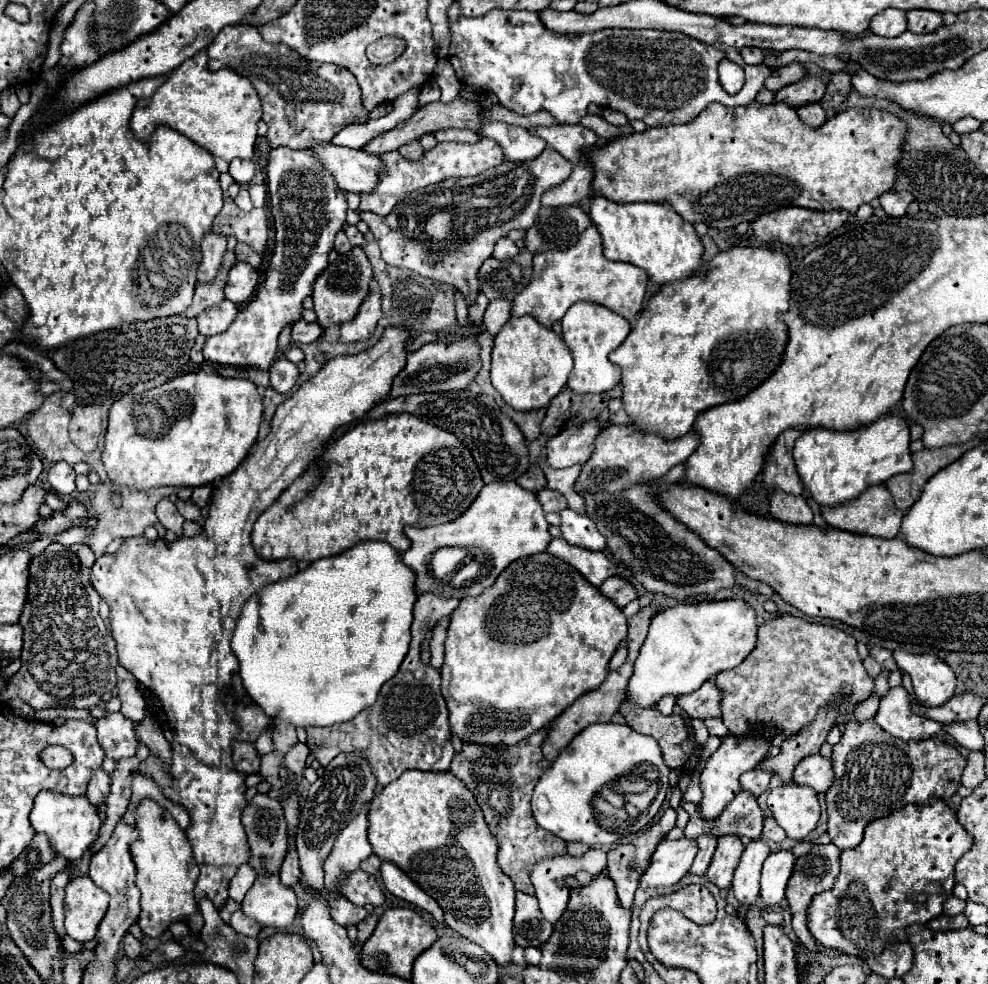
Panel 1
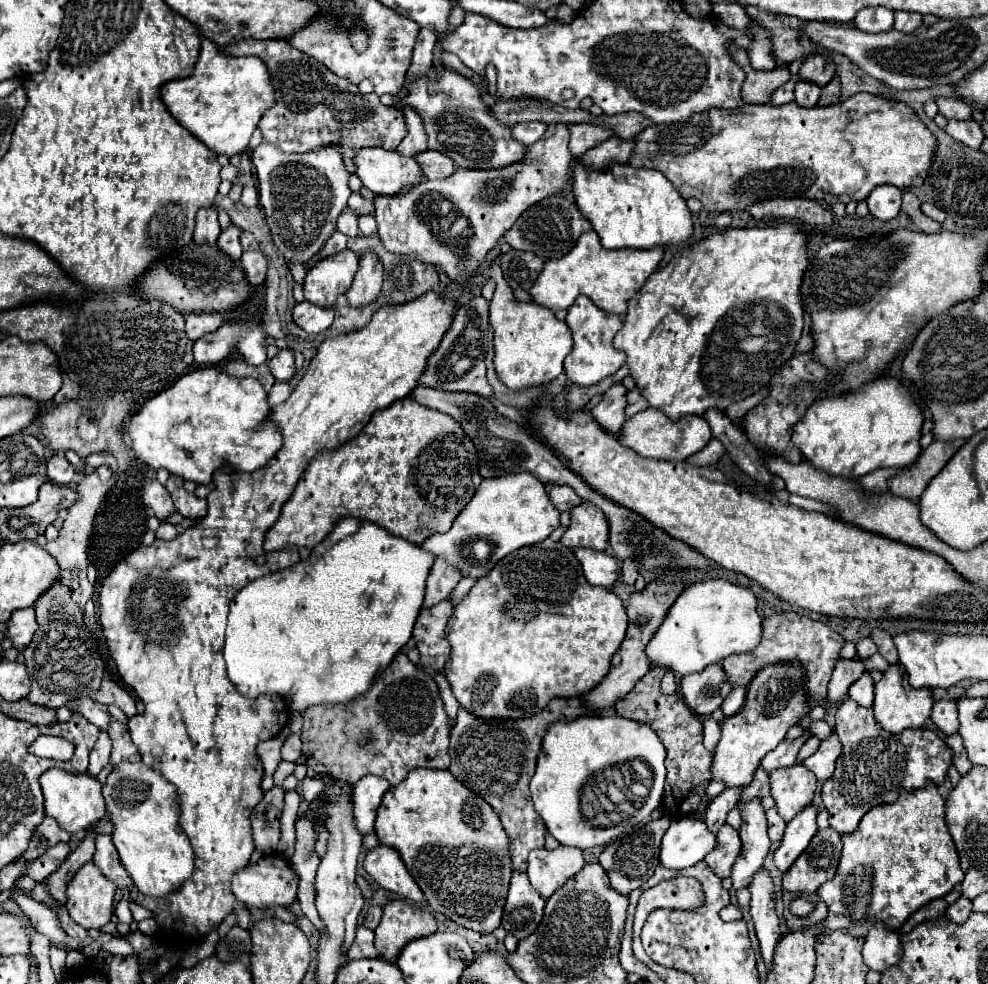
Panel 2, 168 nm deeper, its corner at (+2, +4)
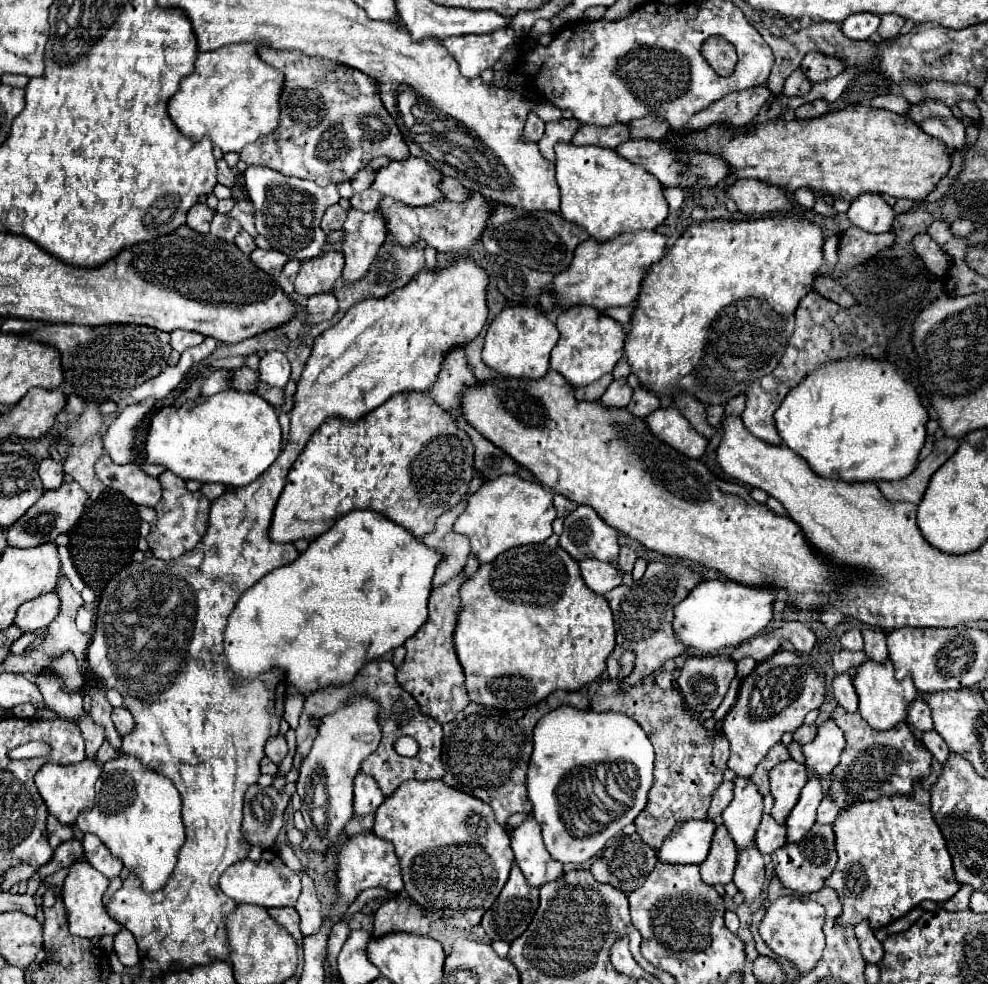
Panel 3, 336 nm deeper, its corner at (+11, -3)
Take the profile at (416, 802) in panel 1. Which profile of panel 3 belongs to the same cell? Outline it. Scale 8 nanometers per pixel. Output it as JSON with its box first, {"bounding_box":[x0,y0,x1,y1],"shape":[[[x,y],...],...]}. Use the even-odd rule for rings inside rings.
{"bounding_box":[373,781,513,931],"shape":[[[409,781],[403,783],[391,797],[387,797],[375,813],[373,833],[385,841],[391,841],[401,863],[405,891],[423,909],[433,911],[449,927],[471,931],[477,927],[499,897],[511,865],[513,851],[507,831],[495,821],[493,809],[457,789],[447,787],[443,781]]]}

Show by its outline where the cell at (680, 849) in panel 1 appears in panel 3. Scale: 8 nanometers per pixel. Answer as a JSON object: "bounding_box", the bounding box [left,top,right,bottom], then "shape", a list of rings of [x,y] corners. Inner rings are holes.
{"bounding_box":[657,821,715,865],"shape":[[[687,821],[675,827],[657,853],[665,865],[701,865],[707,859],[711,837],[715,831],[713,821]]]}

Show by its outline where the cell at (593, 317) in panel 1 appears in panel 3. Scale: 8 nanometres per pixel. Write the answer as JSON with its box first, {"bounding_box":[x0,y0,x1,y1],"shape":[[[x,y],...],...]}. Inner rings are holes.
{"bounding_box":[551,305,623,387],"shape":[[[577,305],[561,311],[557,317],[557,329],[561,339],[551,351],[551,369],[561,373],[573,387],[585,387],[605,373],[611,373],[615,363],[623,357],[623,327],[609,315],[595,311],[593,307]]]}

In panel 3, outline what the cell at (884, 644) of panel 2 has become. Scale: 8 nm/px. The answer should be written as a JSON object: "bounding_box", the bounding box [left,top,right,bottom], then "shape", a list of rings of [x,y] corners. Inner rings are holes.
{"bounding_box":[863,629,887,663],"shape":[[[863,629],[863,639],[865,639],[865,655],[867,655],[867,659],[883,663],[887,659],[885,633],[873,631],[873,629]]]}

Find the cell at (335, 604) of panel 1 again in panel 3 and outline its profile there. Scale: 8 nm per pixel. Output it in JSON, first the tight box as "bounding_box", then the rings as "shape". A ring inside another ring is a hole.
{"bounding_box":[223,511,441,695],"shape":[[[351,511],[349,515],[343,515],[341,519],[335,521],[335,525],[329,531],[325,531],[315,541],[311,541],[307,551],[301,553],[297,561],[265,575],[261,581],[257,581],[253,587],[249,587],[241,595],[241,599],[233,607],[227,627],[225,627],[223,653],[227,657],[227,669],[233,673],[235,679],[241,679],[241,681],[253,681],[253,679],[265,675],[269,669],[283,669],[289,685],[295,687],[299,695],[313,695],[325,687],[337,687],[337,685],[351,683],[363,665],[371,663],[373,659],[383,657],[385,653],[393,651],[395,647],[401,647],[409,637],[415,635],[415,631],[427,619],[427,599],[431,593],[431,579],[433,579],[435,565],[439,563],[439,559],[441,559],[439,553],[429,549],[423,541],[415,541],[403,527],[389,523],[389,519],[381,519],[381,515],[377,515],[375,511]]]}

